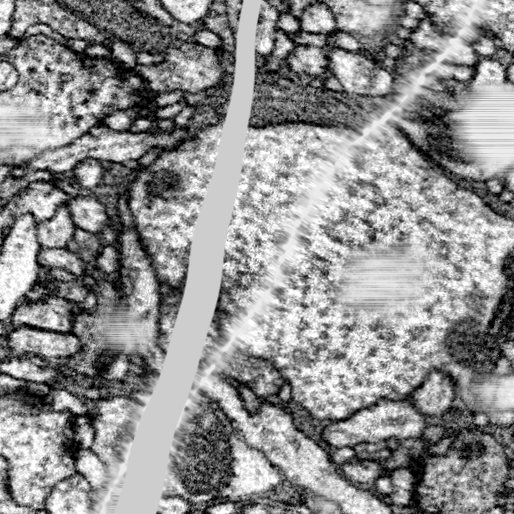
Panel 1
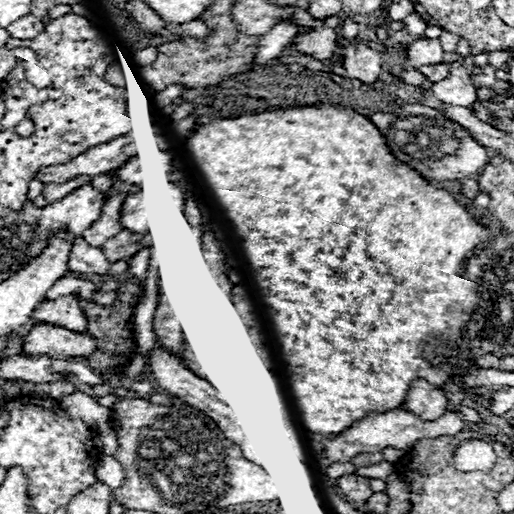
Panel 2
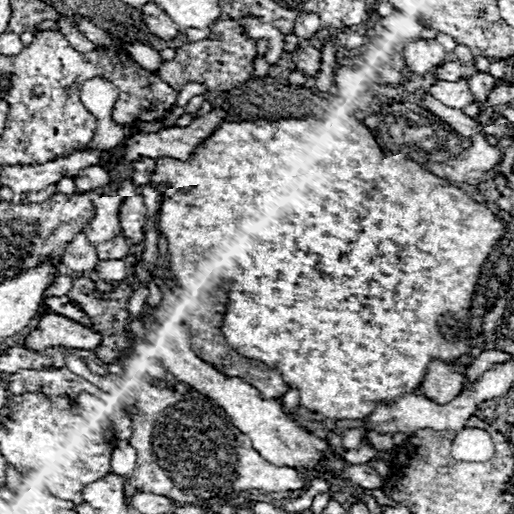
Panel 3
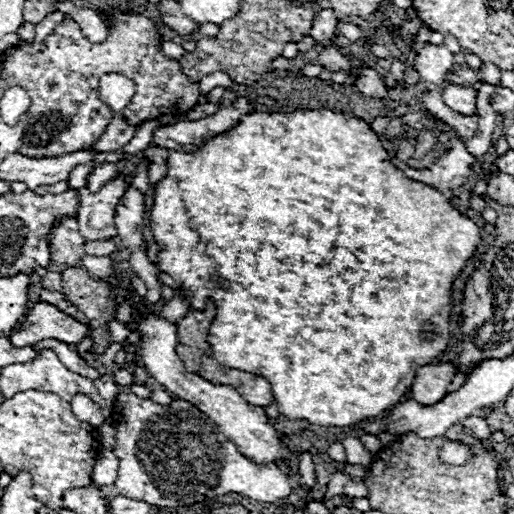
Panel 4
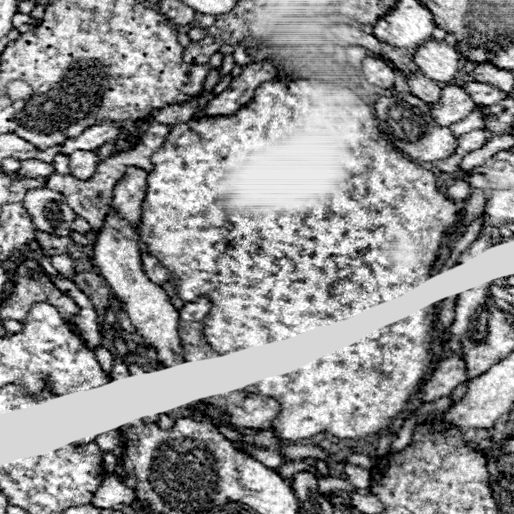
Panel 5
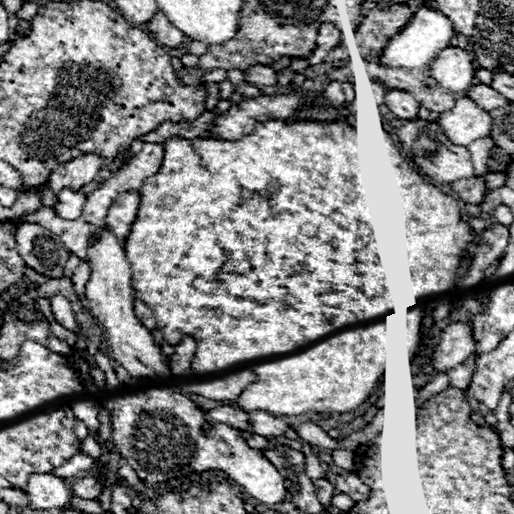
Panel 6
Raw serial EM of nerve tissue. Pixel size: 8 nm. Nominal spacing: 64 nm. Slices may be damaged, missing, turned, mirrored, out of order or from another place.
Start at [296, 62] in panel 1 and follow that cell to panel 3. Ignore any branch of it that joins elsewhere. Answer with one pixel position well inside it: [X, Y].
[308, 59]

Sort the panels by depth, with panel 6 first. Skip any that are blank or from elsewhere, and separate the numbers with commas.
6, 5, 4, 3, 2, 1

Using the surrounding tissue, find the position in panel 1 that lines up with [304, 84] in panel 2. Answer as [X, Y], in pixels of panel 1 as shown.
[308, 100]

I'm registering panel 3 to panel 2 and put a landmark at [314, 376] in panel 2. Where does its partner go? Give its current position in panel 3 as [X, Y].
[327, 360]

